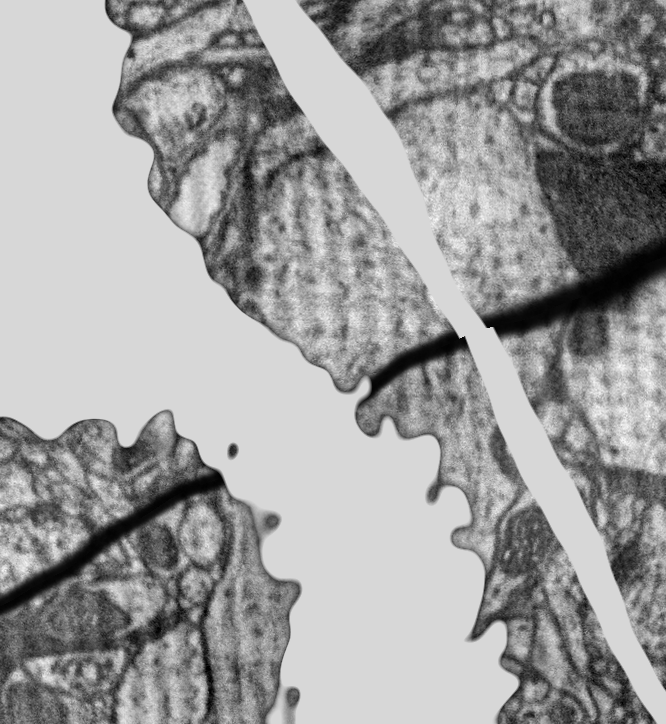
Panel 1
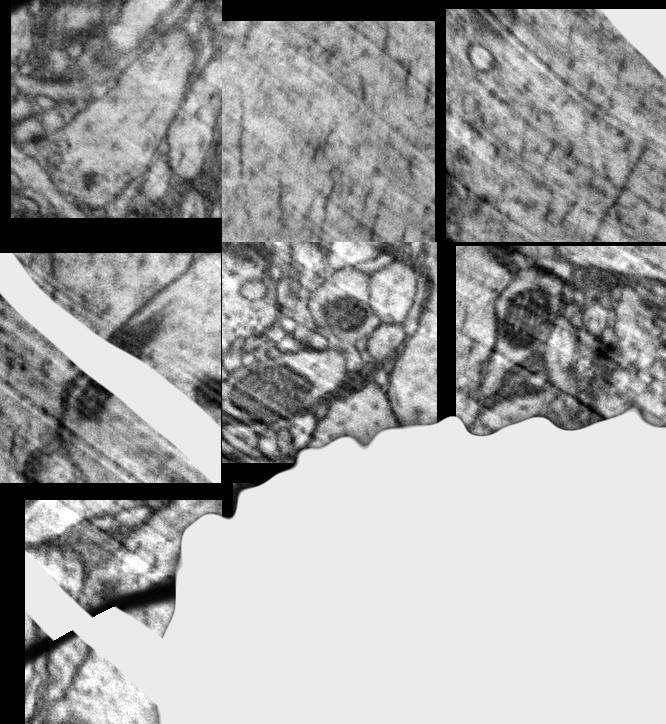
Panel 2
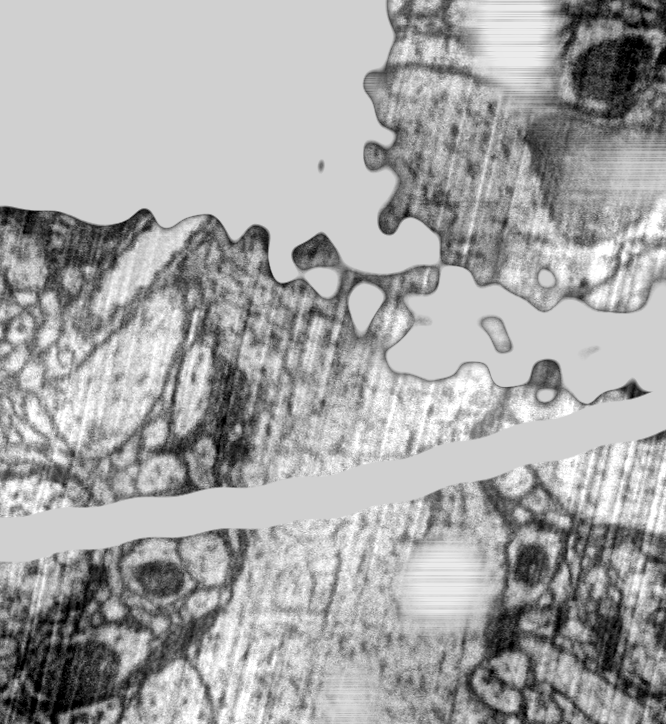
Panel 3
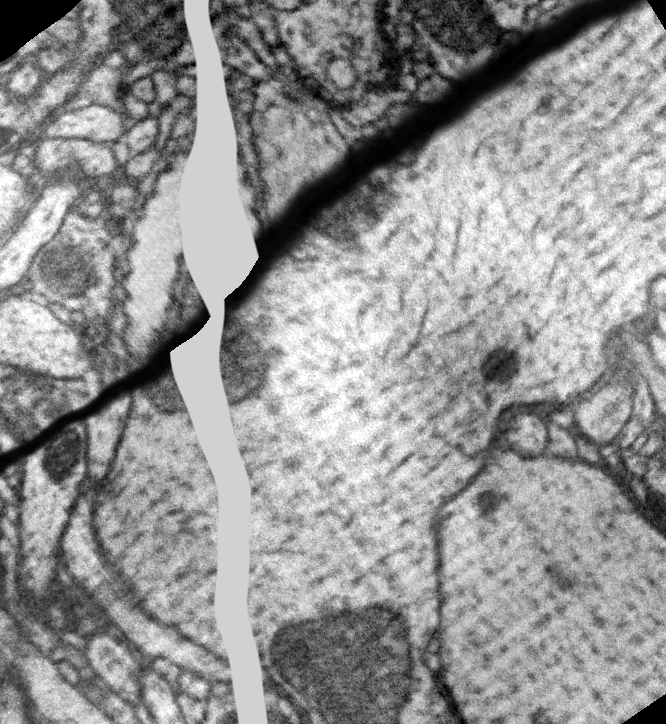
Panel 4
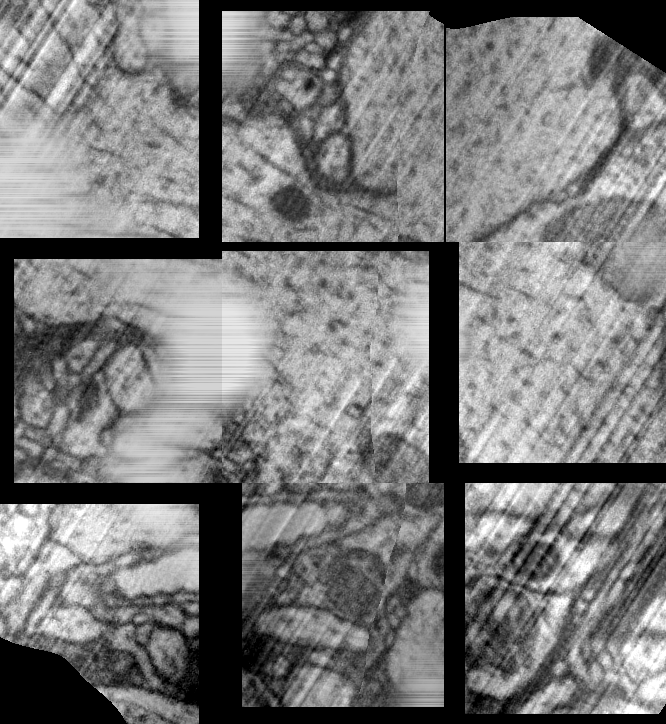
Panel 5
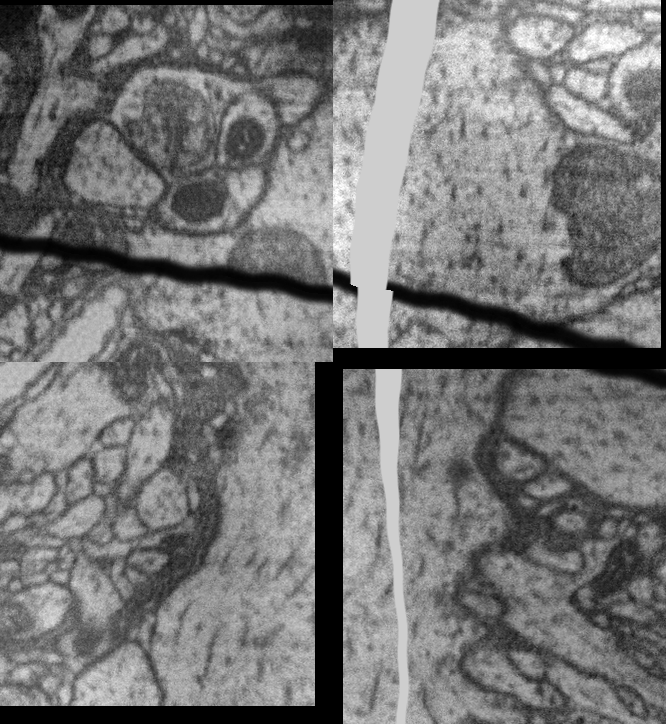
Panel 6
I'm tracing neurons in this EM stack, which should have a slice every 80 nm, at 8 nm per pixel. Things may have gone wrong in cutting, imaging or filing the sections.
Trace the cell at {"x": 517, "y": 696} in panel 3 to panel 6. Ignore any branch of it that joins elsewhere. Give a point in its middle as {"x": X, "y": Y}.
{"x": 486, "y": 666}

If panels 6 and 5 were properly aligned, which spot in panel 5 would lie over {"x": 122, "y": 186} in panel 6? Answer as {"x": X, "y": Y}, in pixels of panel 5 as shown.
{"x": 415, "y": 635}

